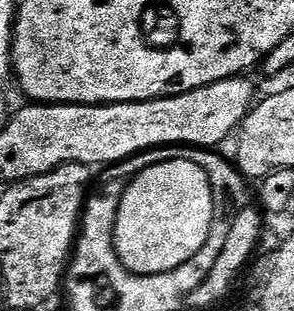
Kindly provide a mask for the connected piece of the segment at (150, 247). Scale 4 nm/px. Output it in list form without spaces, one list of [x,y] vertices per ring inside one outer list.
[[[167,159],[147,167],[135,180],[127,183],[121,209],[115,218],[115,252],[127,268],[138,275],[160,275],[185,265],[189,257],[205,245],[215,220],[215,202],[208,172],[202,171],[191,159]]]

